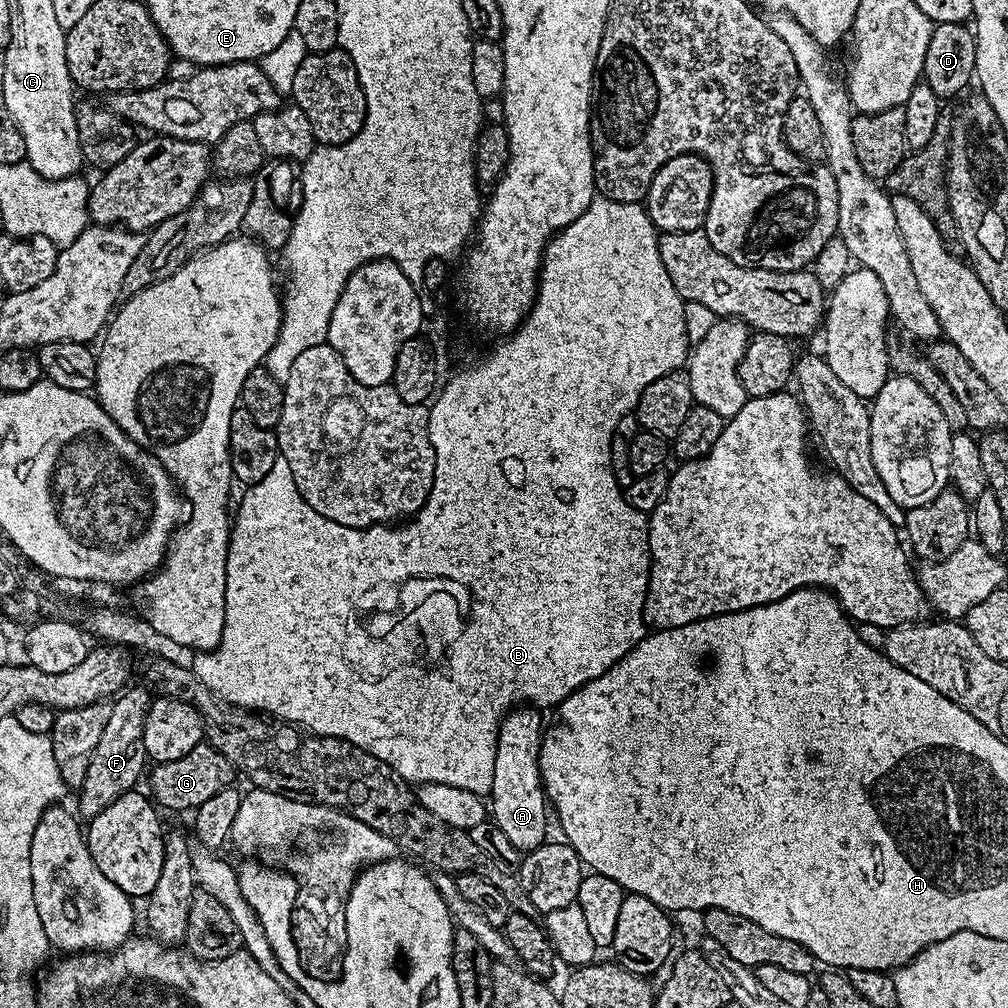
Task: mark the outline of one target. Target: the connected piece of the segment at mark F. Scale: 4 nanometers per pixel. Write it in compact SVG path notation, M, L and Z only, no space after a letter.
M131 685L119 693L111 703L109 721L98 738L94 754L91 755L89 769L83 786L78 790L79 815L86 820L101 813L106 806L116 801L122 794L133 791L139 780L144 764L147 765L147 752L142 740L144 718L152 701L151 691L147 687Z

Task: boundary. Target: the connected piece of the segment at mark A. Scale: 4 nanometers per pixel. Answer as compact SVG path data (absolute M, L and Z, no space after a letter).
M517 706L500 721L494 754L494 786L490 793L490 820L506 834L506 839L522 854L536 849L549 839L550 805L540 777L540 741L546 723L541 709Z

